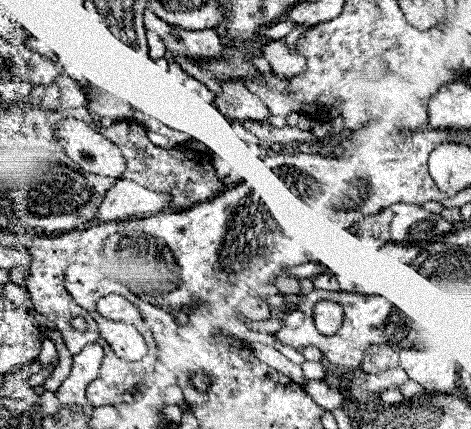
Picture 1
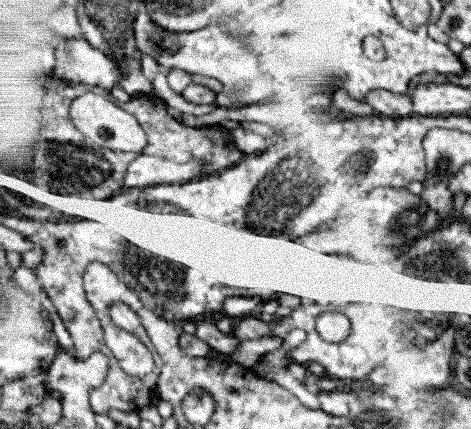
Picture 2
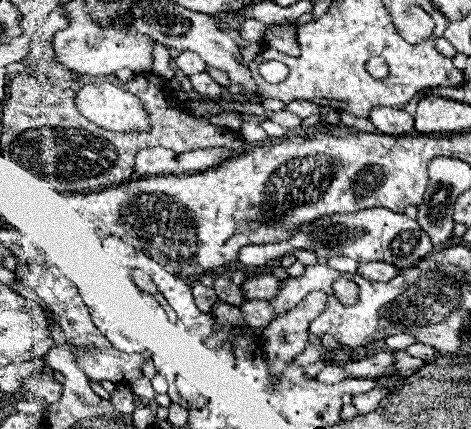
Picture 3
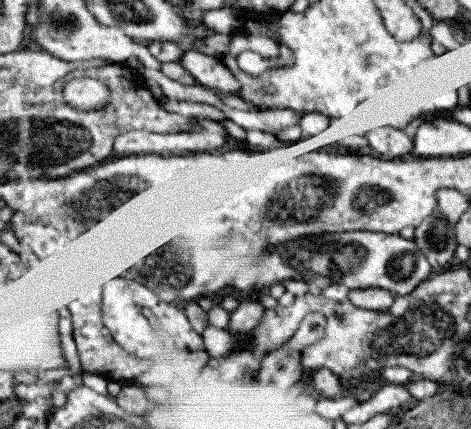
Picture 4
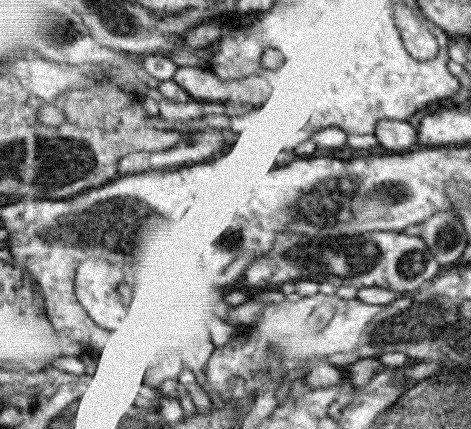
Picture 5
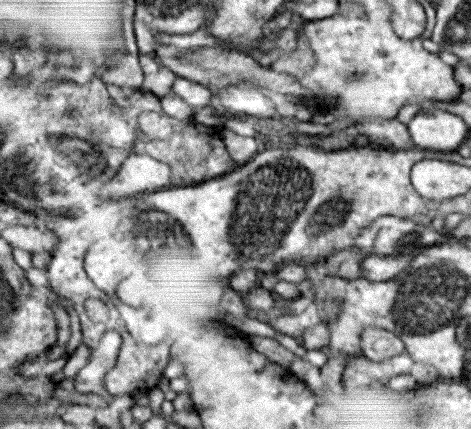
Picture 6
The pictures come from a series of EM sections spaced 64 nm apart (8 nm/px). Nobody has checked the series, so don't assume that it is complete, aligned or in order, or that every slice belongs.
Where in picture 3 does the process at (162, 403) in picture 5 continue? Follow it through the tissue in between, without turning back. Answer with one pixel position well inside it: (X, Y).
(143, 419)

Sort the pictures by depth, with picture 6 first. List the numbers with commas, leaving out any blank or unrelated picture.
6, 1, 2, 3, 4, 5

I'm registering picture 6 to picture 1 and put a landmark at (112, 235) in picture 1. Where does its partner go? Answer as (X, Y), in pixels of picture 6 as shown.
(123, 209)

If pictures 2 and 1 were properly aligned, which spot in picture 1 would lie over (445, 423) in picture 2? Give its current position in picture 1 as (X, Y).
(446, 422)

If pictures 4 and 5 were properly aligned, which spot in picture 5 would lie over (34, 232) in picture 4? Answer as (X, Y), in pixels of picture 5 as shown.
(30, 250)

